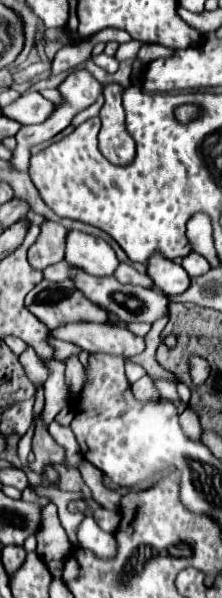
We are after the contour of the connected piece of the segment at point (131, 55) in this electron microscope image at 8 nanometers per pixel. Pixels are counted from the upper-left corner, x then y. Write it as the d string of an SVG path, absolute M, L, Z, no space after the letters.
M131 40L127 43L123 43L119 45L119 48L115 54L115 58L121 62L127 59L135 60L137 58L137 53L143 43L137 40Z

